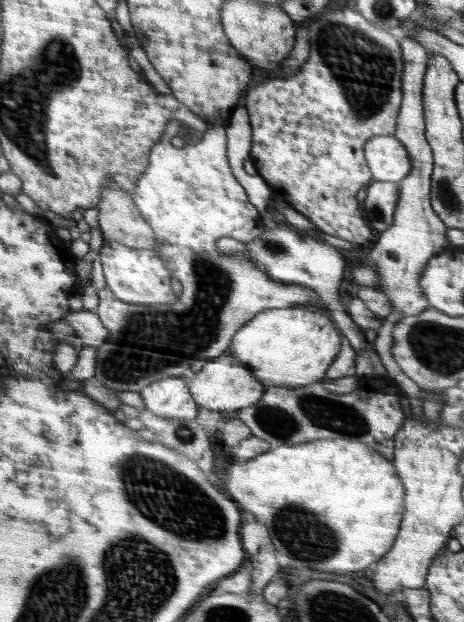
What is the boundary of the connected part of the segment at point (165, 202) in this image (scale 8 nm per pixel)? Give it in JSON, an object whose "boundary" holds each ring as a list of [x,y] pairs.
{"boundary":[[[174,119],[170,123],[170,131],[166,131],[164,139],[160,139],[148,157],[148,167],[145,173],[138,178],[136,190],[133,193],[133,202],[141,211],[141,216],[150,225],[158,241],[159,249],[173,275],[182,285],[182,295],[178,303],[154,303],[154,305],[135,306],[131,303],[121,302],[107,287],[104,277],[100,255],[94,257],[90,272],[91,285],[98,289],[98,307],[94,310],[101,319],[102,325],[109,331],[107,341],[97,348],[96,369],[92,381],[96,384],[112,389],[113,392],[134,391],[140,392],[149,387],[154,381],[180,377],[187,373],[186,369],[194,361],[214,359],[220,357],[228,347],[231,347],[236,331],[240,330],[242,323],[250,322],[254,315],[264,309],[278,309],[278,307],[291,307],[292,303],[302,307],[302,303],[318,303],[320,294],[310,287],[302,285],[276,285],[268,279],[250,259],[243,255],[223,255],[218,242],[221,238],[232,239],[247,243],[254,241],[262,235],[265,227],[262,226],[262,213],[248,203],[248,197],[238,181],[230,181],[231,165],[226,163],[226,130],[222,125],[207,123],[203,139],[195,145],[176,146],[170,143],[180,129],[180,122]]]}

